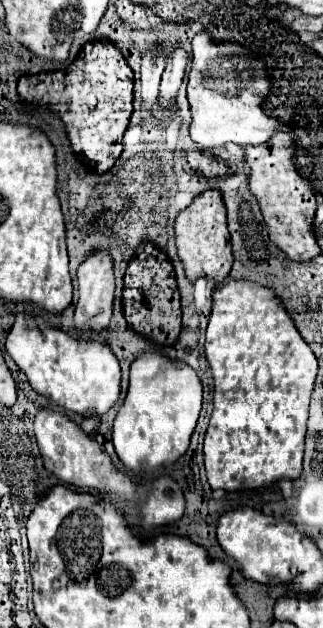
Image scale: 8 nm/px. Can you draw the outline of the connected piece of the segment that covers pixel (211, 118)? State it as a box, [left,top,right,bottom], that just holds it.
[188,70,282,148]

